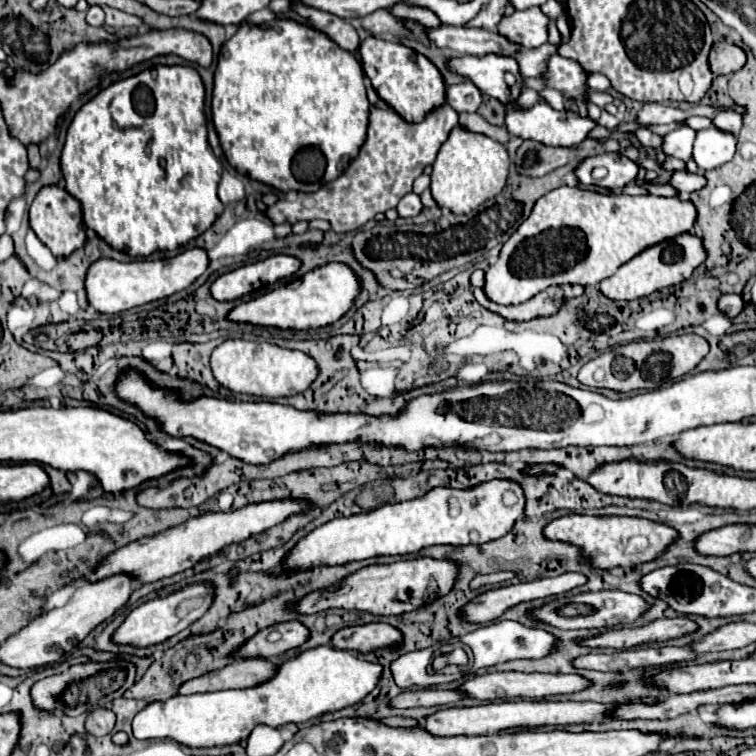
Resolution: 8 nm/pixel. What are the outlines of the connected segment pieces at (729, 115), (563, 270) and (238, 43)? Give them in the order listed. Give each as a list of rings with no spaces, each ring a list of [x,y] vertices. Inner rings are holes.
[[[723,111],[713,119],[713,125],[719,127],[721,131],[729,131],[729,133],[739,133],[743,127],[743,117],[735,111]]]
[[[557,187],[543,195],[535,205],[533,213],[517,227],[517,231],[505,241],[499,261],[485,271],[483,291],[493,303],[517,305],[533,295],[541,293],[549,285],[579,283],[579,285],[597,285],[603,279],[611,277],[623,263],[633,259],[643,249],[657,245],[665,239],[677,237],[679,233],[691,231],[695,223],[695,207],[691,201],[679,201],[675,197],[657,197],[657,195],[607,195],[591,189],[579,187]]]
[[[279,19],[273,27],[243,23],[237,29],[237,33],[221,47],[215,69],[211,107],[213,125],[219,133],[219,141],[229,165],[237,173],[261,181],[283,193],[311,191],[311,185],[297,181],[291,171],[295,153],[307,145],[319,147],[325,155],[321,185],[339,177],[357,157],[365,141],[369,119],[369,101],[363,85],[363,71],[355,55],[343,51],[331,37],[325,37],[325,33],[301,25],[293,19]]]

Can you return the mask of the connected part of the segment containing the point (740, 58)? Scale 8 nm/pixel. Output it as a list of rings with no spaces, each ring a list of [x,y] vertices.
[[[727,41],[715,43],[709,53],[709,65],[715,75],[735,73],[737,69],[741,69],[745,65],[745,61],[747,61],[745,51],[737,45],[727,43]]]

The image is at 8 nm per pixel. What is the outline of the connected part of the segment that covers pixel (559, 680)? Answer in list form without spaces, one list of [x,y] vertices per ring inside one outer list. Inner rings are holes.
[[[485,673],[485,675],[475,675],[473,679],[463,681],[457,689],[463,691],[471,699],[479,701],[497,701],[497,699],[545,699],[551,695],[559,693],[575,693],[585,689],[589,683],[581,675],[551,675],[551,673]]]

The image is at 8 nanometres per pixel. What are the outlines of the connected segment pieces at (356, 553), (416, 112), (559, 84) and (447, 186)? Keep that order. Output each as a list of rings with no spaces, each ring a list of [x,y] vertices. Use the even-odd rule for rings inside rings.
[[[485,481],[473,489],[437,487],[421,497],[393,505],[387,503],[369,513],[339,517],[317,527],[287,553],[281,569],[311,569],[319,563],[341,565],[375,555],[407,555],[429,545],[481,545],[509,533],[513,523],[523,515],[525,495],[517,481]]]
[[[369,37],[367,41],[363,41],[359,47],[359,53],[361,53],[363,65],[365,65],[365,73],[371,79],[371,85],[375,87],[377,95],[391,109],[395,109],[403,121],[409,121],[409,123],[423,121],[427,117],[427,113],[431,113],[433,109],[447,103],[445,101],[447,85],[443,81],[443,75],[425,55],[421,55],[401,43],[383,41],[383,39],[375,39],[375,37]]]
[[[553,55],[549,59],[549,69],[545,81],[551,89],[561,91],[565,97],[583,97],[585,95],[585,71],[579,63]]]
[[[457,125],[449,133],[449,139],[441,145],[437,159],[433,163],[433,173],[431,173],[433,199],[441,207],[447,207],[457,215],[469,213],[487,199],[501,193],[509,175],[509,165],[511,165],[509,153],[503,143],[483,133],[473,133],[463,125]]]

